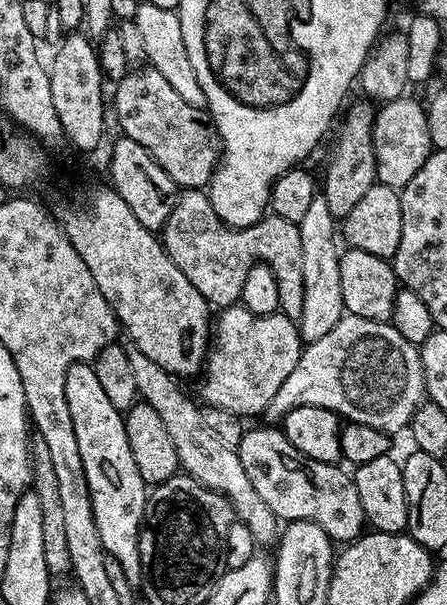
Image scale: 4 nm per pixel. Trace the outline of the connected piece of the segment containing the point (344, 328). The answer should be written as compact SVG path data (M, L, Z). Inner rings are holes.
M345 314L344 318L338 321L338 325L330 329L330 333L318 337L318 341L307 344L301 350L298 365L294 365L290 377L282 381L278 393L274 393L270 405L262 415L263 418L268 418L265 420L280 421L286 413L294 409L314 405L330 409L340 416L341 420L395 433L403 427L405 430L411 424L414 413L420 408L425 395L422 361L417 344L406 341L406 337L402 337L402 333L398 333L398 329L394 329L391 322L366 321L366 317Z

